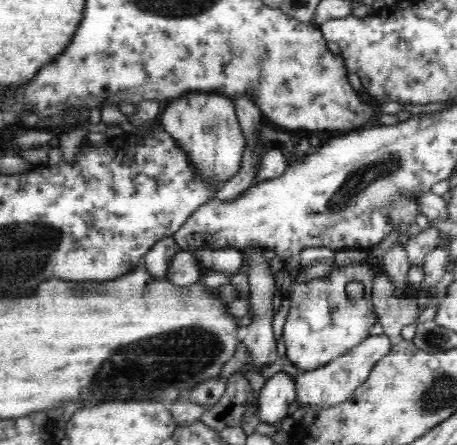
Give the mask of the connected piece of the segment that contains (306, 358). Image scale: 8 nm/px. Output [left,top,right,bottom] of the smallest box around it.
[283,264,377,371]

